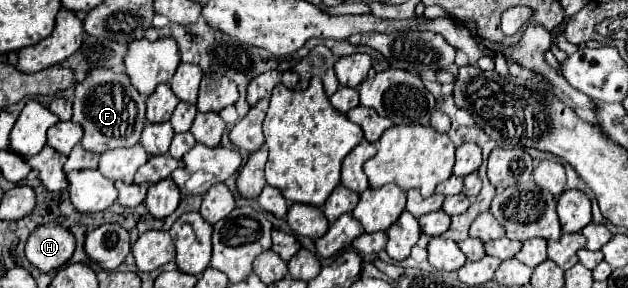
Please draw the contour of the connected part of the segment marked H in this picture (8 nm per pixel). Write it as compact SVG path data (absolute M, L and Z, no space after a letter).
M57 222L37 226L25 244L27 260L41 272L61 268L73 256L73 250L73 234Z

